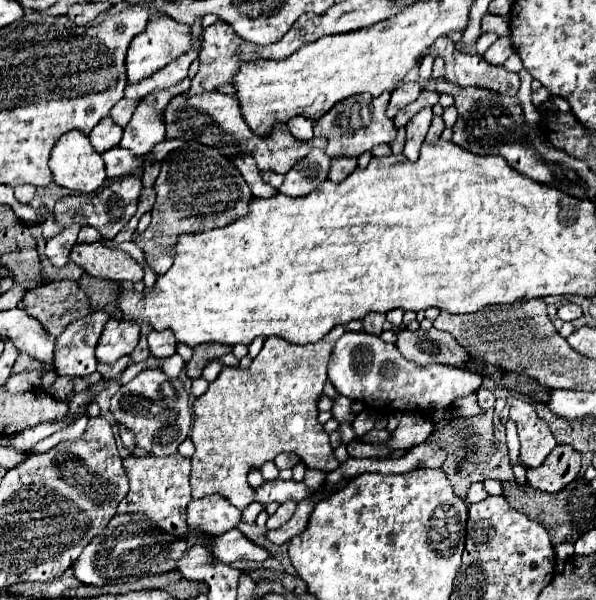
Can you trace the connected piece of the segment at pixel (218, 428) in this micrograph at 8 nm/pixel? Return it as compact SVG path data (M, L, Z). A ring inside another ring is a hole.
M336 326L330 330L320 342L312 346L296 346L284 342L284 338L266 338L262 352L252 360L248 368L224 368L220 376L210 382L206 394L202 394L194 402L194 424L190 440L196 446L192 456L192 498L204 498L210 494L224 496L232 506L244 510L248 504L256 502L254 489L248 484L247 476L250 470L258 470L264 462L274 460L282 452L294 452L302 458L308 468L316 468L322 472L332 472L340 466L334 456L334 448L330 446L328 434L324 426L318 422L316 402L322 396L322 388L326 384L326 366L330 354L334 350L336 340L344 334L344 326Z

